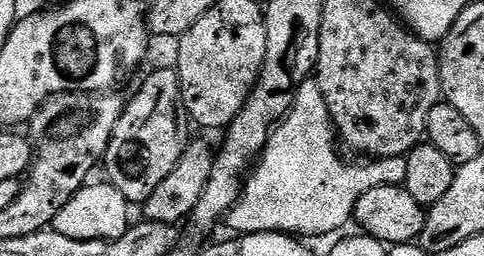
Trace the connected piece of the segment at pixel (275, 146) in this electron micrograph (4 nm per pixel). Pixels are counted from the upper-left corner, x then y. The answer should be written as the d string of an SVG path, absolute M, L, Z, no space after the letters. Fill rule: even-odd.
M312 77L300 85L295 92L295 105L282 123L272 130L271 136L263 146L263 154L248 174L241 197L233 205L231 212L225 216L225 223L232 227L236 236L256 235L279 231L282 235L307 237L303 235L331 235L339 231L348 222L352 222L355 206L369 192L378 186L403 186L405 181L406 158L389 157L370 161L350 163L339 156L340 144L337 132L331 124L331 114L325 105L325 97Z

